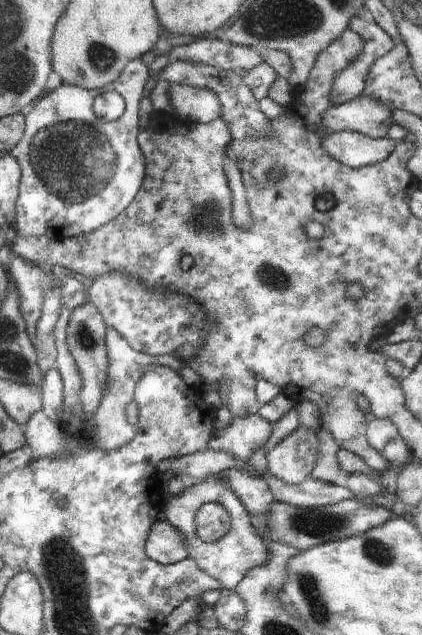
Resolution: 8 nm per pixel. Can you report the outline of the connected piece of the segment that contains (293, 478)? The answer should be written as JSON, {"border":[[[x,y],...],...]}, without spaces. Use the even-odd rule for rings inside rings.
{"border":[[[300,425],[290,436],[266,452],[269,474],[284,482],[301,484],[314,469],[318,446],[316,431]]]}

